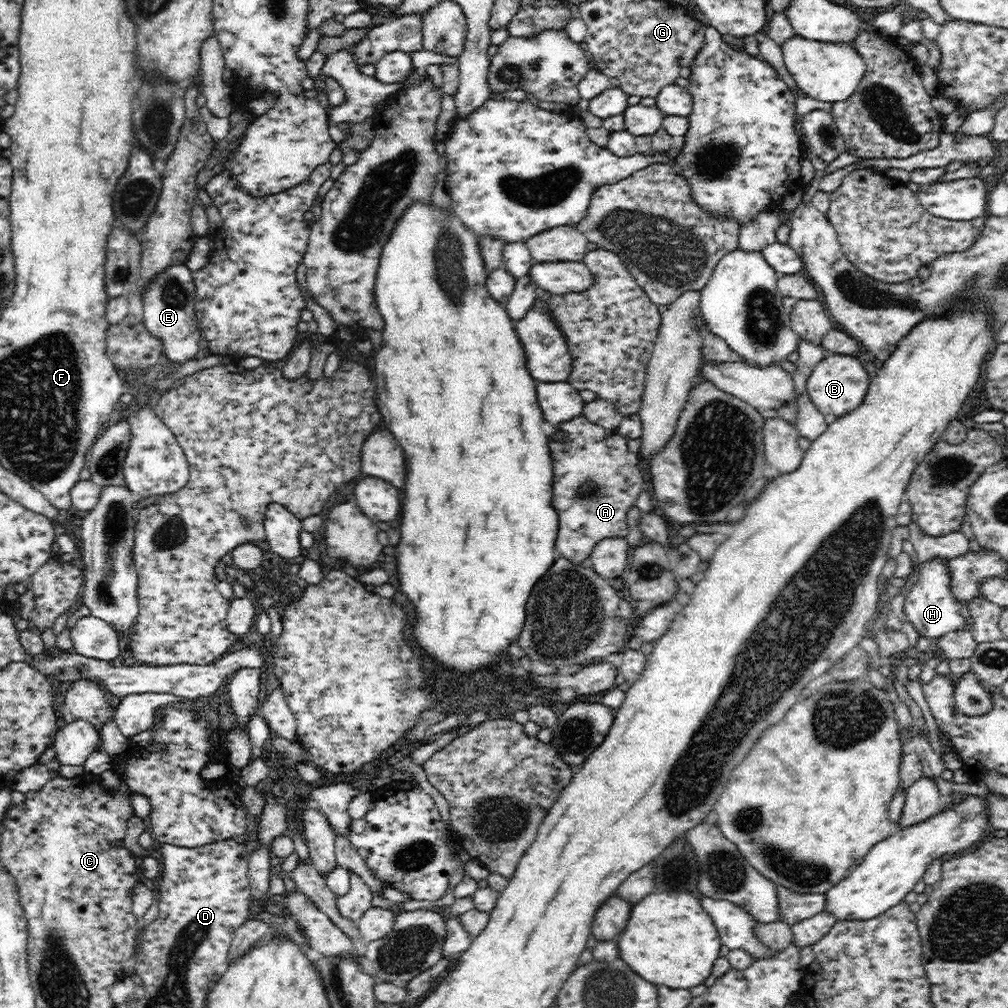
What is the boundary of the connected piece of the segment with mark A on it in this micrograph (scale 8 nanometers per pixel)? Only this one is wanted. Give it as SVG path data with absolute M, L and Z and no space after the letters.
M583 414L572 420L561 422L557 427L566 431L568 438L564 442L550 442L549 444L553 460L552 506L557 512L557 524L559 524L555 551L558 555L572 560L572 563L583 564L596 543L604 537L627 536L628 511L635 506L638 494L644 489L649 489L649 481L640 457L628 451L626 446L628 439L618 434L617 431L589 422Z

